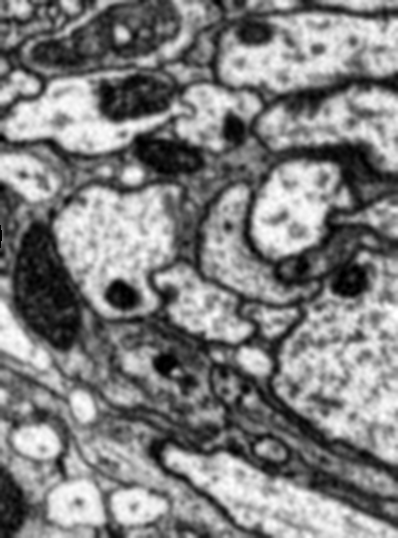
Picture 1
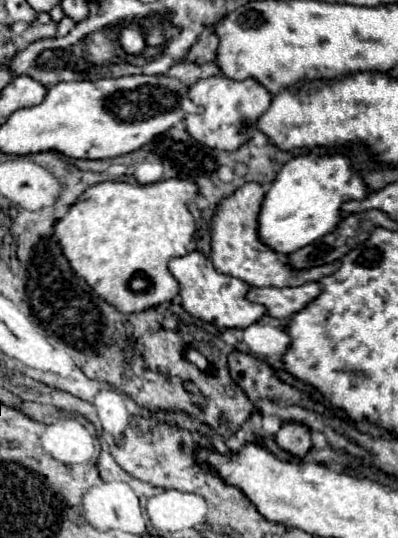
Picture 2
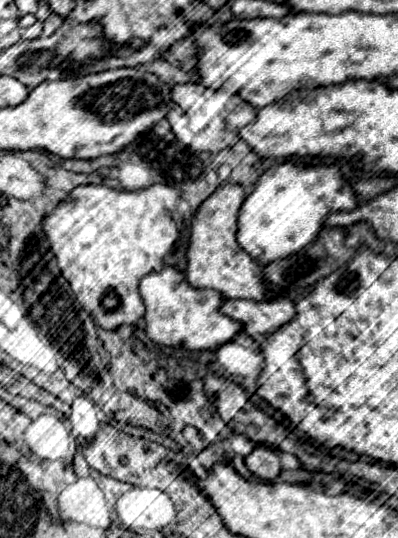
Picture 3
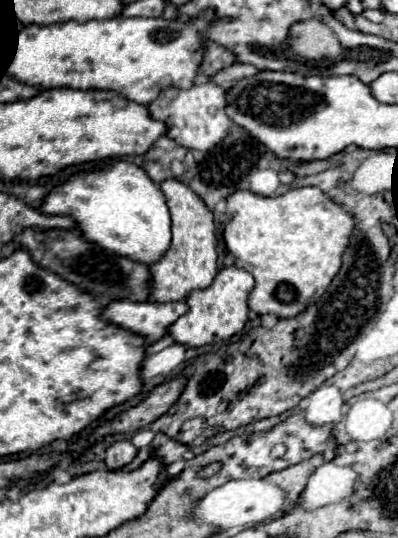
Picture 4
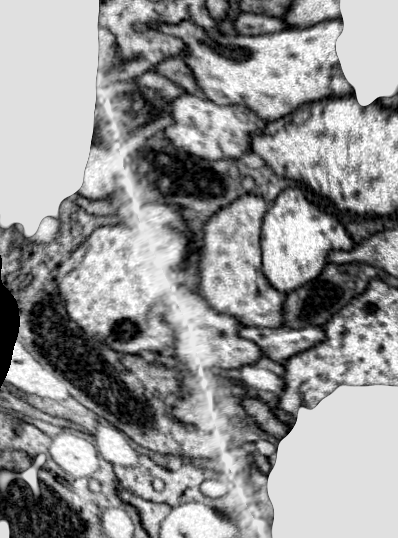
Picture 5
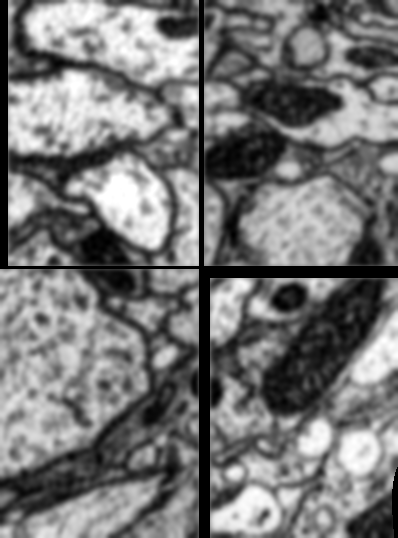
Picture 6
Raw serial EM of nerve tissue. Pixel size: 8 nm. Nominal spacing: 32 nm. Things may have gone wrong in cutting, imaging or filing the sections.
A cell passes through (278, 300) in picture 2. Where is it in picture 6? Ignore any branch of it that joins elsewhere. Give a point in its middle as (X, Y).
(148, 314)

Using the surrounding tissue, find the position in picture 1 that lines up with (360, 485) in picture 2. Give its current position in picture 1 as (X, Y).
(333, 501)

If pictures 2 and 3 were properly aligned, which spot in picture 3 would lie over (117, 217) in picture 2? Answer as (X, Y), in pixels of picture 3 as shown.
(103, 225)

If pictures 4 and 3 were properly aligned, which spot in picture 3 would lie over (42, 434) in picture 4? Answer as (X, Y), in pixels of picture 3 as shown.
(352, 442)

